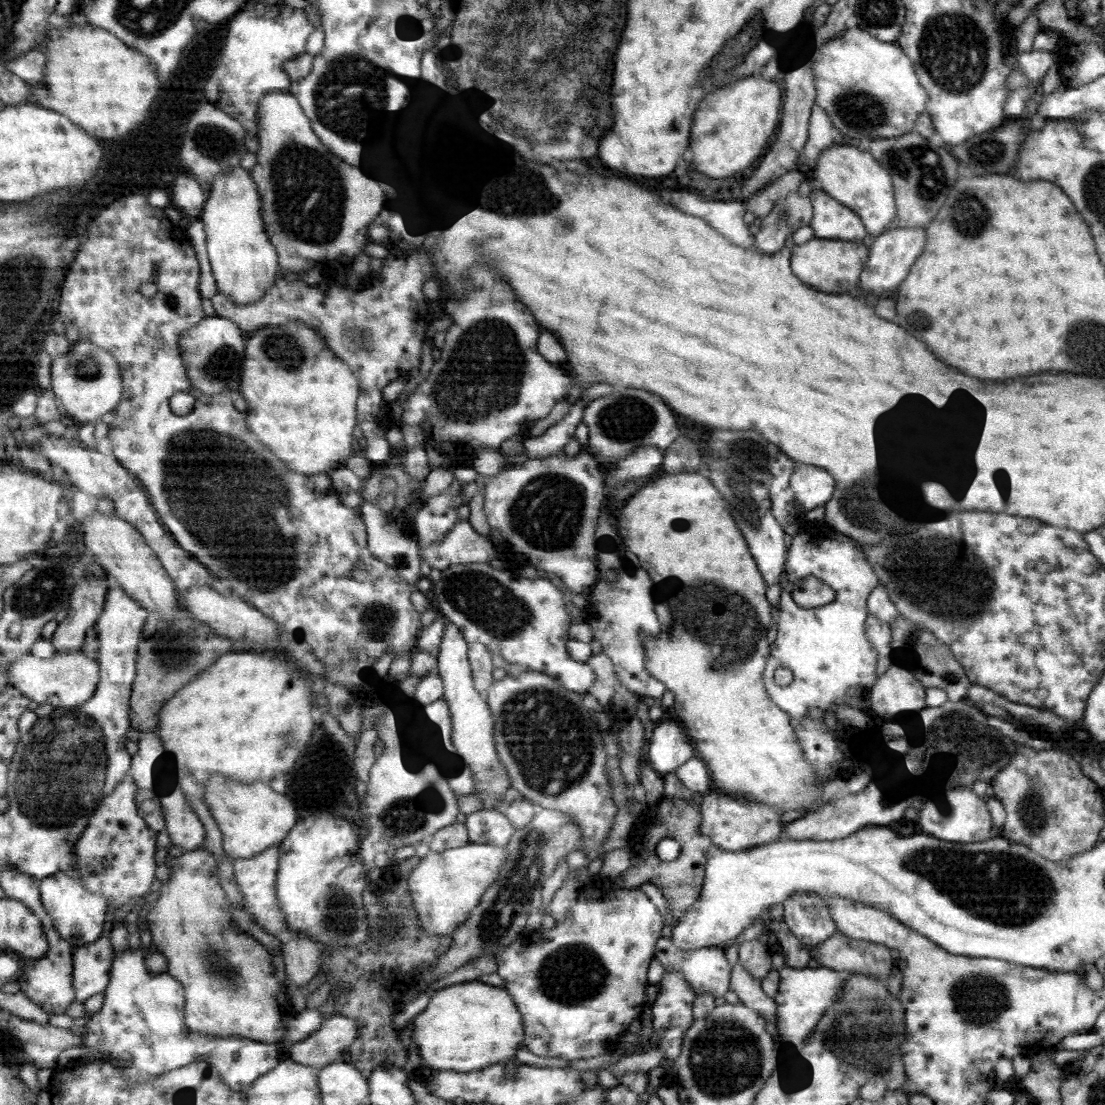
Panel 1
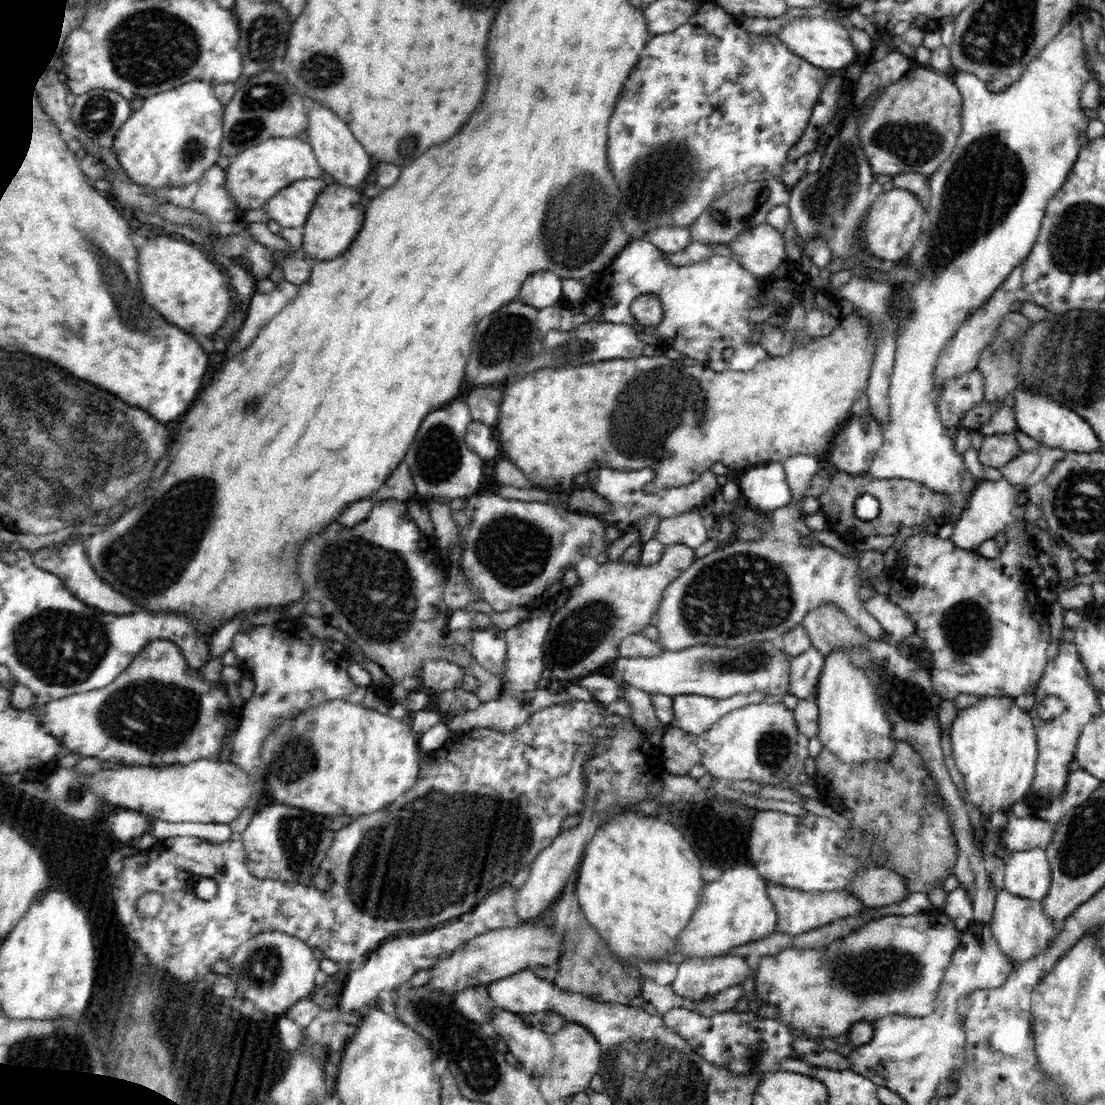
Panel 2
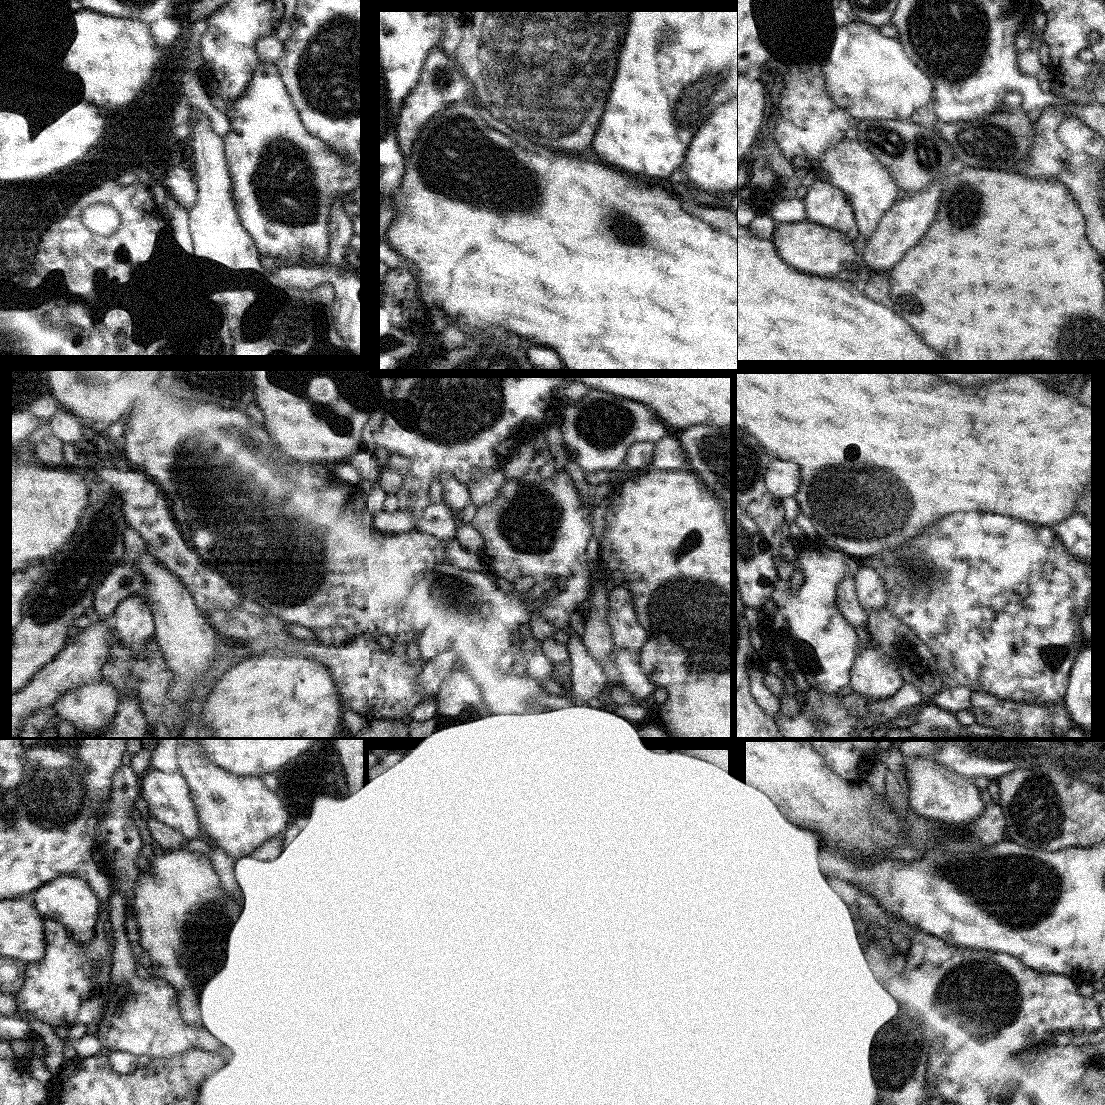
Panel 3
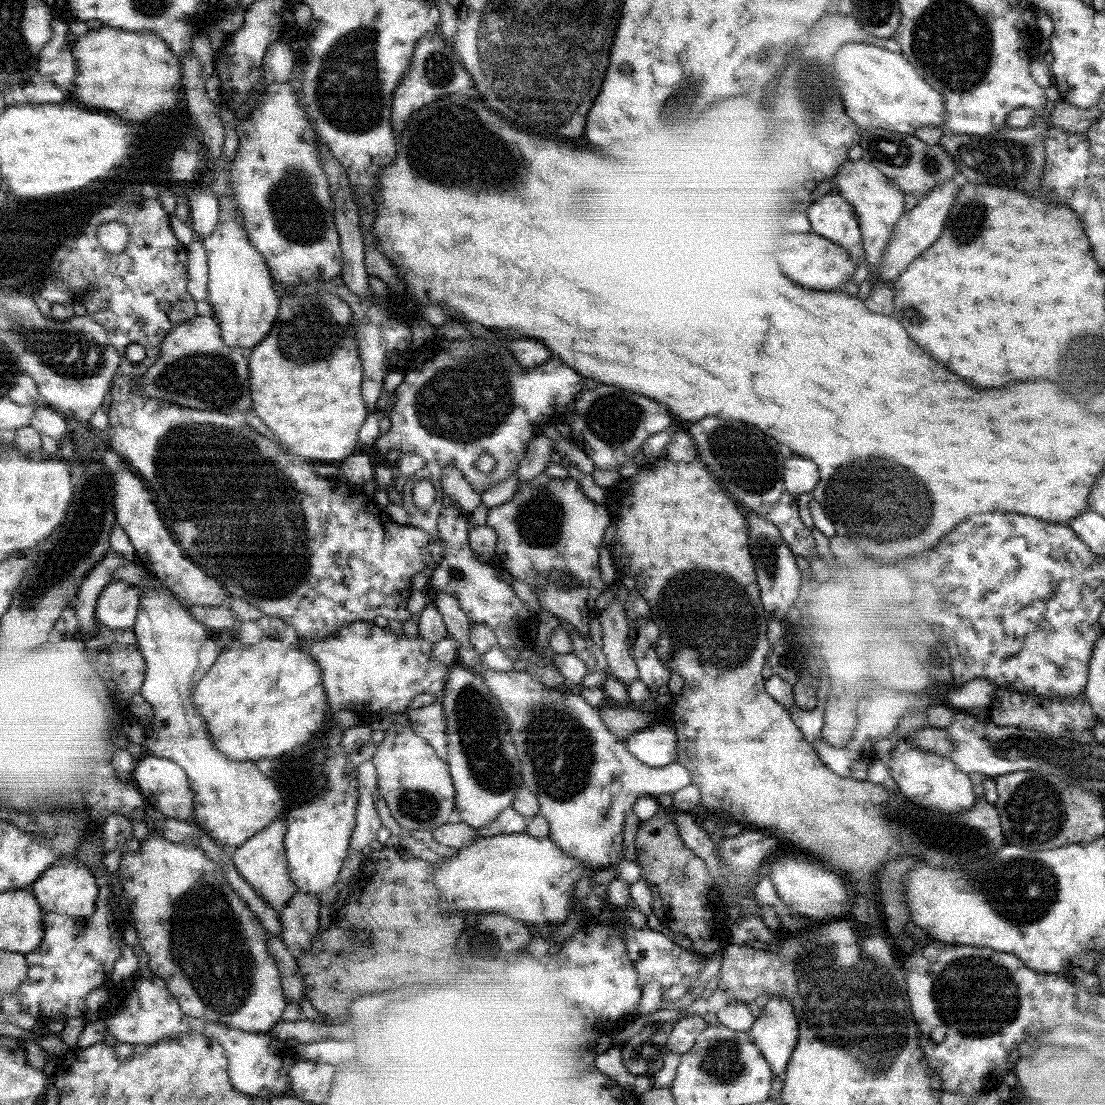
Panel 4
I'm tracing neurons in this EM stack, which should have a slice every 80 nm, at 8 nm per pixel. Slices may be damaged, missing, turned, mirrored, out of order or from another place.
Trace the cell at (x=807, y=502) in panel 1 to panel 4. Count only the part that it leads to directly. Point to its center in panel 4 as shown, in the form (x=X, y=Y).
(x=801, y=476)

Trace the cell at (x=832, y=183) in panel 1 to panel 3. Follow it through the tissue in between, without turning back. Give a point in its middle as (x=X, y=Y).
(x=870, y=187)

